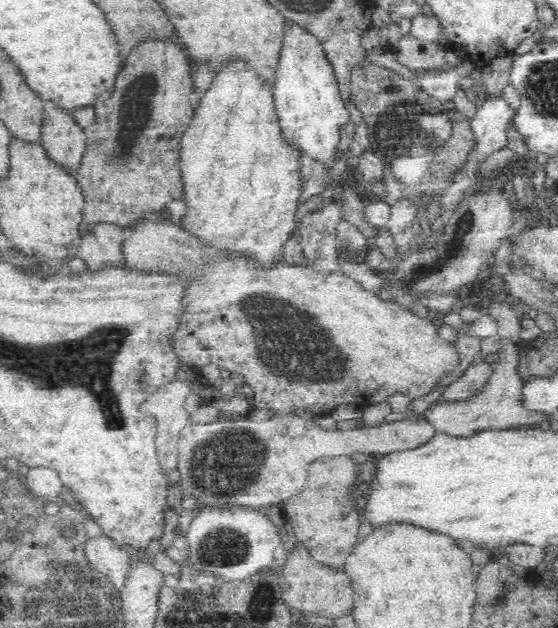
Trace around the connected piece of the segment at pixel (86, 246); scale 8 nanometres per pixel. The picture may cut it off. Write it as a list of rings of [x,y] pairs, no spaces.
[[[110,223],[93,225],[92,229],[93,233],[77,241],[76,246],[80,248],[74,250],[75,255],[85,262],[86,270],[93,273],[106,267],[126,268],[123,242],[129,231]]]

